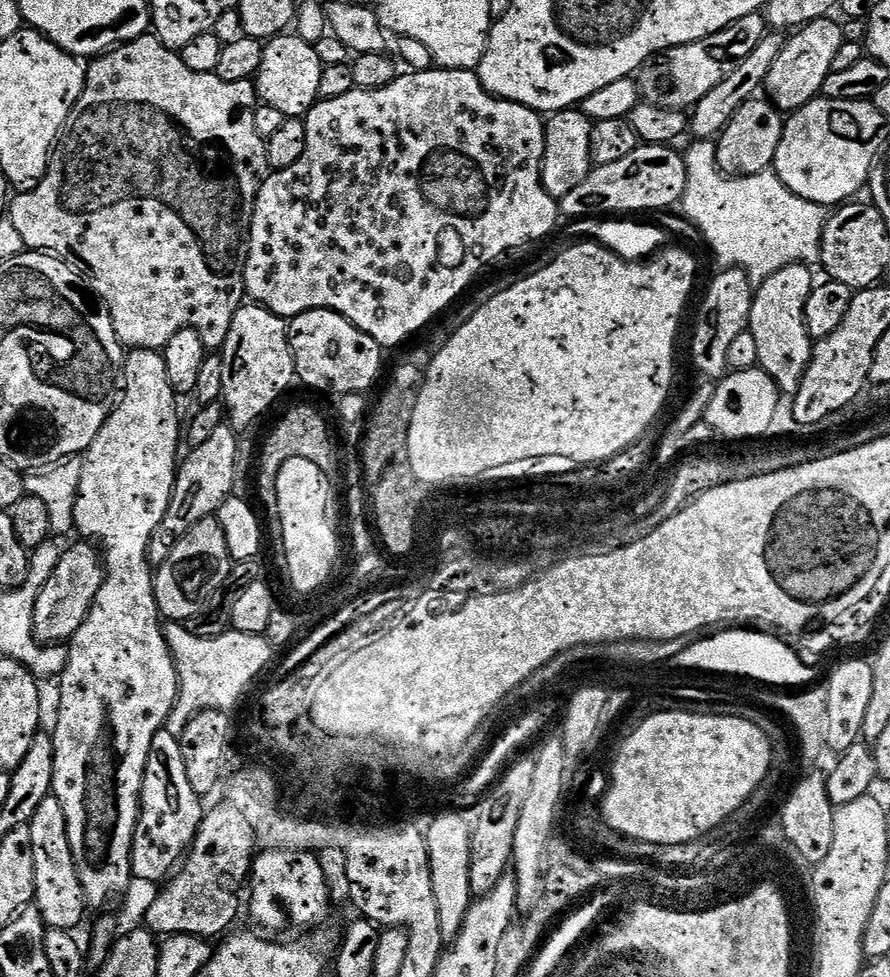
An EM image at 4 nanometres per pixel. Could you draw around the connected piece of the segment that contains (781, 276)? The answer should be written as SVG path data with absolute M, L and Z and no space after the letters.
M791 264L774 274L770 278L759 281L752 297L750 306L750 318L748 319L748 332L754 334L754 343L758 345L758 367L780 388L781 393L795 394L804 377L806 366L812 357L813 341L806 330L806 298L810 298L814 287L812 280L813 269L806 264Z

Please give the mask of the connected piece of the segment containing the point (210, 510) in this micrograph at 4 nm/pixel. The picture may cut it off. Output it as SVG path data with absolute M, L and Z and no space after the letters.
M221 423L202 446L192 448L189 456L183 457L176 473L176 485L170 498L170 506L158 522L158 530L150 538L148 547L148 562L153 566L159 566L166 562L166 558L172 553L172 548L186 538L186 534L202 518L207 516L216 516L220 511L222 502L226 502L229 496L233 495L236 484L236 455L240 448L236 445L237 429L229 426L227 423Z

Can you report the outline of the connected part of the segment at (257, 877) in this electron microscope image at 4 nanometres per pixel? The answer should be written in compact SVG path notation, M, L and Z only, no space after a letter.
M280 847L261 851L252 861L250 888L252 897L247 897L246 908L265 928L268 934L284 932L287 928L308 928L320 924L328 912L328 880L315 851L297 850L295 847Z

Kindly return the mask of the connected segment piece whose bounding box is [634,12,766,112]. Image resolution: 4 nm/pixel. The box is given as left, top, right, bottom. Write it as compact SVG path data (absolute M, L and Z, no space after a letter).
M752 12L746 18L738 18L730 26L718 30L701 40L682 46L667 48L656 56L651 56L635 73L636 86L640 90L641 101L656 108L669 108L675 112L691 110L696 101L706 98L758 42L766 35L766 21L760 12Z

